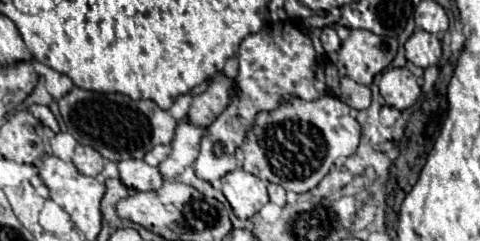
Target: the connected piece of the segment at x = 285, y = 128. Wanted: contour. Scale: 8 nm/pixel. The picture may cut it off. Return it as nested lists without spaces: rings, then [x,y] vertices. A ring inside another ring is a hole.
[[[286,95],[274,111],[260,111],[248,131],[242,151],[242,169],[282,185],[286,191],[306,193],[316,187],[330,171],[338,157],[350,157],[360,143],[360,125],[350,113],[352,109],[334,95],[324,95],[316,101],[302,101]]]

